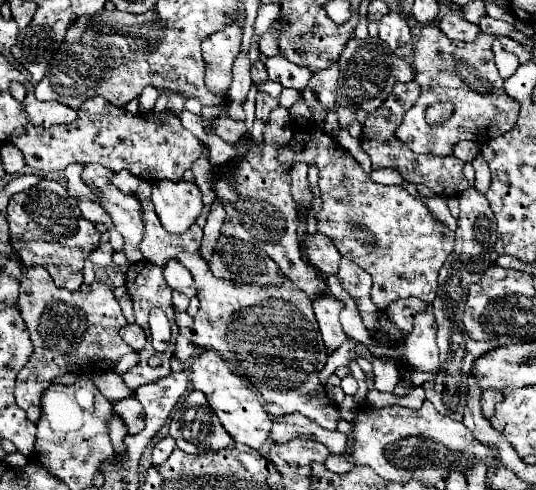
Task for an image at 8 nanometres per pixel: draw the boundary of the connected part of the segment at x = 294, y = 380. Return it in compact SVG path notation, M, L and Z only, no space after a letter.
M179 252L177 260L191 272L201 306L195 324L179 330L175 356L187 362L205 350L219 352L235 374L247 378L247 382L261 392L269 414L301 412L323 428L335 430L339 414L317 378L325 366L327 350L311 308L311 298L285 276L283 284L269 288L231 284L229 280L213 276L209 264L197 252Z

